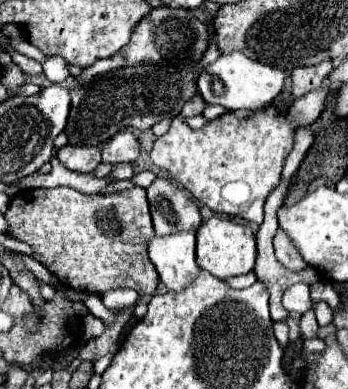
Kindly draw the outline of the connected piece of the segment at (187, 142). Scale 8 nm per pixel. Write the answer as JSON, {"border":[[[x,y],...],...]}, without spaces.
{"border":[[[266,106],[254,112],[226,112],[202,130],[192,130],[182,116],[176,116],[170,130],[154,142],[150,156],[158,168],[168,170],[184,190],[214,212],[260,224],[264,220],[264,200],[280,182],[282,164],[292,142],[294,126],[290,126],[284,112]]]}

